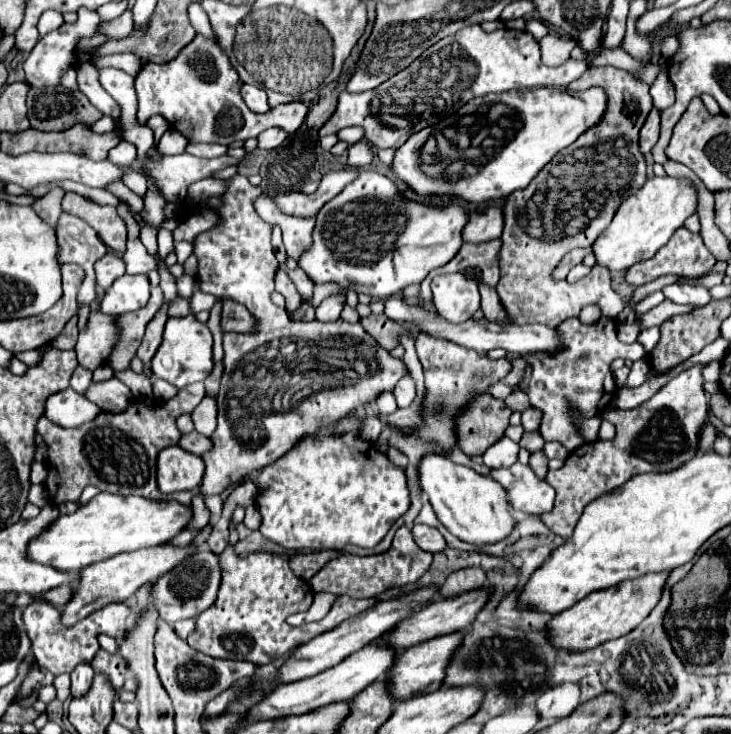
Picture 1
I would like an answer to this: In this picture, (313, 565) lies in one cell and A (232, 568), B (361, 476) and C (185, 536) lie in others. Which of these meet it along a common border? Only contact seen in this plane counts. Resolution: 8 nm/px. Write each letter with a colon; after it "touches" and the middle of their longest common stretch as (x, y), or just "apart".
A: touches (292, 571)
B: touches (315, 550)
C: apart

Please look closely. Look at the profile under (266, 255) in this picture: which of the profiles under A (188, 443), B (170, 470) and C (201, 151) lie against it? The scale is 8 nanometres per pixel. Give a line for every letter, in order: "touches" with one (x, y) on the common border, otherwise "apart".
A: touches (211, 446)
B: touches (203, 471)
C: apart

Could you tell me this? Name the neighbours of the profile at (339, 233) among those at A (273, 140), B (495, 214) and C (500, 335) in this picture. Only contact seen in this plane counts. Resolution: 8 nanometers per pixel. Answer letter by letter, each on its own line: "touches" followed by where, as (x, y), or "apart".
A: apart
B: touches (463, 229)
C: touches (392, 295)

